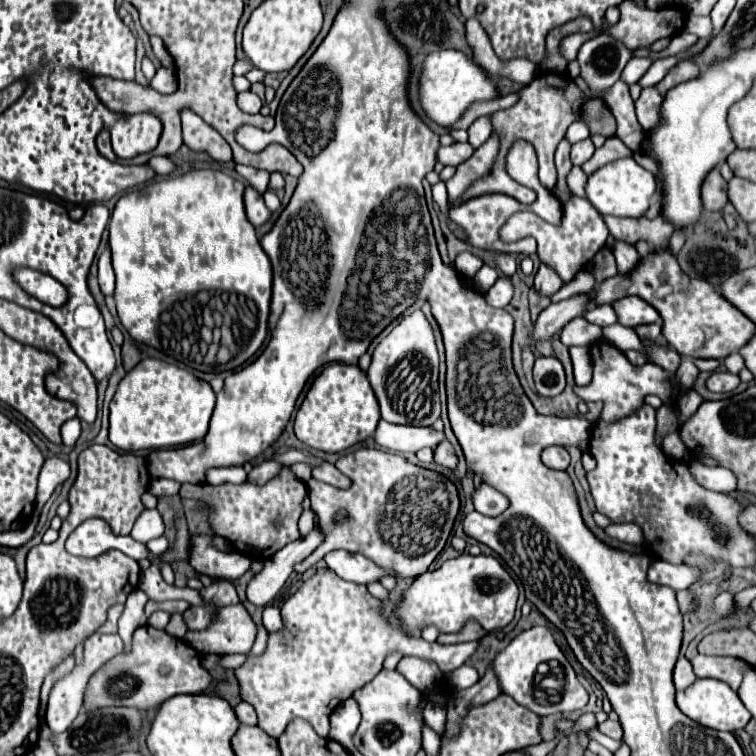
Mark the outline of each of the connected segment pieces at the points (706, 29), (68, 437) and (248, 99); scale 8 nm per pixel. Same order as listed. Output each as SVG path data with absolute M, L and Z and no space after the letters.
M687 16L683 30L695 32L699 38L705 38L709 36L709 32L712 32L711 18L710 16Z
M73 418L73 420L69 420L69 422L65 422L65 424L61 426L63 444L69 446L69 448L77 442L79 434L81 434L81 422L79 422L79 418Z
M251 90L237 94L237 104L239 104L239 108L241 108L243 112L247 112L247 114L257 114L257 112L261 110L261 106L263 106L261 98L259 98L257 94L253 94Z

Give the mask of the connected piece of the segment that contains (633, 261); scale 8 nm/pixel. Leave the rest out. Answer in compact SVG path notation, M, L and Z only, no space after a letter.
M615 242L613 246L613 254L617 258L617 270L619 274L629 274L631 270L635 270L641 262L641 256L635 248L629 248L629 244L621 244L621 242Z

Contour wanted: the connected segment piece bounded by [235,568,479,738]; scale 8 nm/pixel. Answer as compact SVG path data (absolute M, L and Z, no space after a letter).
M319 568L313 578L309 578L281 608L285 630L277 634L269 634L269 644L263 656L247 656L247 662L235 670L237 680L241 684L241 698L249 702L259 716L259 726L273 738L279 738L289 722L295 718L307 720L313 730L319 736L329 734L329 704L331 710L341 702L347 700L357 688L365 686L377 672L381 670L381 664L387 654L401 652L403 656L417 656L431 660L439 666L443 674L463 666L473 652L477 650L479 642L461 642L453 646L443 644L429 644L423 638L413 638L405 634L401 628L391 626L379 612L379 600L373 598L363 584L353 584L341 580L335 572L329 572L327 568Z

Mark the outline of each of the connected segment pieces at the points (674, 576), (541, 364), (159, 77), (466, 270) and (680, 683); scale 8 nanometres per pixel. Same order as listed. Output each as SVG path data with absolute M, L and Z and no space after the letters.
M655 560L649 568L649 574L647 578L651 582L657 582L657 584L665 584L665 586L671 586L673 590L685 590L689 588L695 580L697 580L699 572L685 566L685 564L679 564L679 566L673 566L669 562L661 562L661 560Z
M537 358L533 368L535 388L541 396L557 396L565 388L565 370L557 358Z
M159 68L155 78L151 80L151 86L161 94L173 94L177 90L177 76L173 68Z
M461 252L455 258L455 270L463 276L463 278L473 278L477 274L477 270L483 266L483 260L471 252Z
M679 656L677 664L675 664L675 672L673 672L673 680L675 680L675 686L677 690L683 690L687 688L689 684L695 682L695 674L693 674L693 666L691 662L685 658L685 656Z

